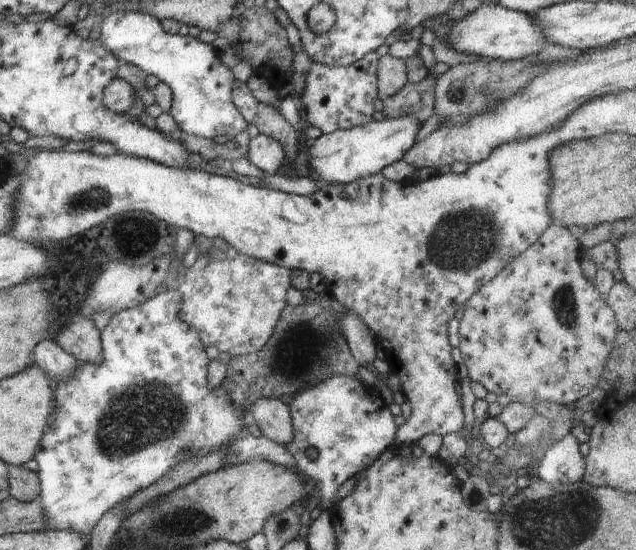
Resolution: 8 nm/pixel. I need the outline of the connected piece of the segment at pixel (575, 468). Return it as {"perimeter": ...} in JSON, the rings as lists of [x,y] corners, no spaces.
{"perimeter":[[[571,432],[564,435],[553,447],[541,453],[538,477],[549,483],[572,484],[585,475],[585,458],[579,452],[580,443]]]}

